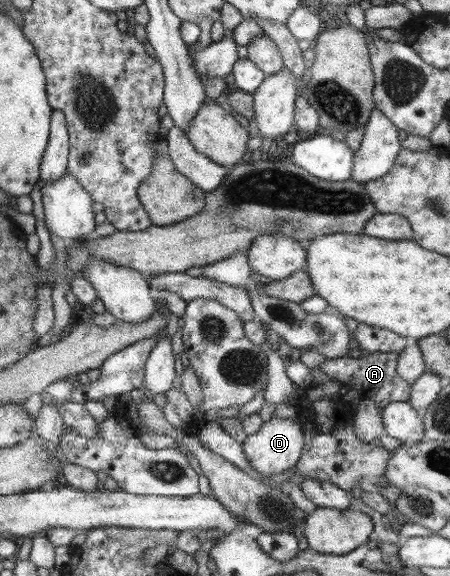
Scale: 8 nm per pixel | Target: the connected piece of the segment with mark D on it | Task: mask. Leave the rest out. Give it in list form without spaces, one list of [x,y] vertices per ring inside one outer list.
[[[270,418],[260,424],[256,433],[246,436],[241,443],[241,450],[244,459],[252,466],[252,469],[258,475],[258,479],[261,479],[295,467],[303,445],[304,435],[301,425],[295,421],[295,418]]]

